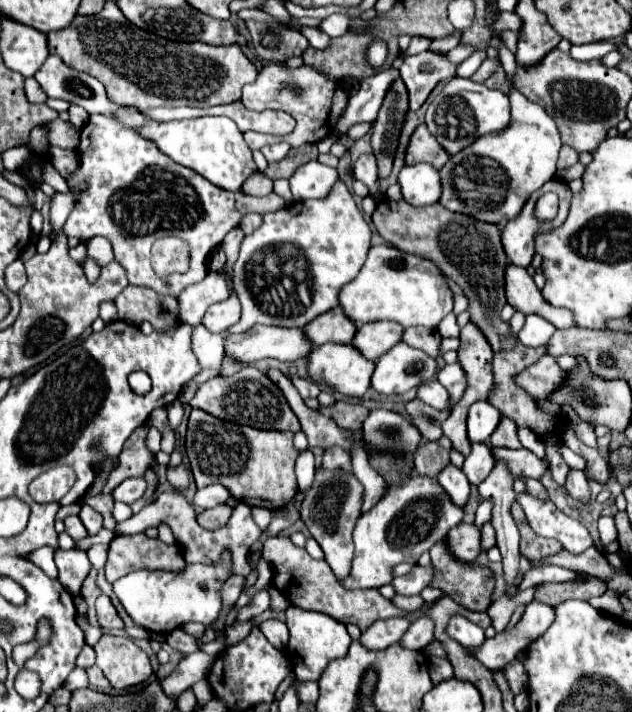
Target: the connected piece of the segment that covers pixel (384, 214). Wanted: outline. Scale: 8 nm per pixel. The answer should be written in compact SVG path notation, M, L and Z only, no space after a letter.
M382 199L376 205L372 221L378 233L390 245L394 245L400 251L434 261L448 279L452 279L464 289L470 301L468 311L472 323L476 323L482 329L492 347L508 349L516 345L514 339L506 337L510 325L498 319L500 309L506 305L504 269L508 265L508 259L500 243L498 225L472 219L464 213L448 211L440 203L430 207L412 207L406 201L390 201L390 199Z

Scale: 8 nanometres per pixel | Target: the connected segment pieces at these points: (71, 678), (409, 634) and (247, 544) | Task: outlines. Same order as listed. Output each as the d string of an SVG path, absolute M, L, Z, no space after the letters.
M75 667L68 675L64 687L73 692L76 689L88 687L89 681L85 669Z
M428 617L416 619L400 639L400 647L408 651L422 651L434 639L434 623Z
M172 489L172 491L160 493L160 497L156 501L152 501L150 505L146 505L138 515L132 515L130 519L118 523L118 531L120 533L136 533L136 529L148 529L148 525L160 525L160 523L166 523L172 529L172 535L178 541L178 547L180 547L186 563L216 563L216 559L220 559L220 555L224 551L230 551L230 555L232 555L232 571L230 571L230 575L248 577L246 553L254 545L254 541L258 541L258 537L262 533L258 529L258 525L252 521L248 505L238 503L234 507L234 513L232 513L228 525L224 525L224 527L220 527L216 531L208 531L208 529L202 529L198 525L194 507L186 501L182 491Z

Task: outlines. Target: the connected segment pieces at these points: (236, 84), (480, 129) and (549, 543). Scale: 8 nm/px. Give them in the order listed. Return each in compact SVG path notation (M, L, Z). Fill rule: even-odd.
M106 3L96 15L76 15L70 27L48 33L48 49L68 67L104 83L108 99L138 109L150 107L212 107L240 101L242 87L258 77L256 65L238 45L212 47L204 43L168 41L130 23L116 3Z
M498 69L486 81L486 85L474 83L472 79L454 77L446 83L446 87L428 105L426 127L448 153L454 155L454 153L462 151L464 147L468 147L470 143L474 143L478 137L488 135L488 133L496 133L496 131L502 131L504 127L508 127L508 123L510 123L510 103L508 103L506 95L510 93L512 87L506 79L504 69ZM492 89L500 89L500 91L492 91Z
M512 503L512 519L516 519L518 531L520 531L520 553L526 559L540 559L540 557L548 557L554 555L556 551L562 549L560 543L556 543L554 539L546 539L546 537L538 537L530 527L528 521L524 519L524 511L520 507L520 503Z

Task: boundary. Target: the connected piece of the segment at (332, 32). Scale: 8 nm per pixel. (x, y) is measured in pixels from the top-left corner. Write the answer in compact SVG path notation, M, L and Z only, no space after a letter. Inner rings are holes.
M336 13L336 15L330 15L328 19L324 19L322 25L320 25L320 29L322 29L326 35L330 35L330 37L340 37L340 35L344 35L344 33L348 31L350 21L352 21L350 15Z

